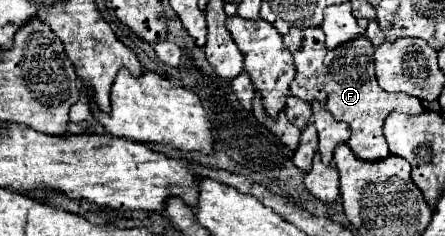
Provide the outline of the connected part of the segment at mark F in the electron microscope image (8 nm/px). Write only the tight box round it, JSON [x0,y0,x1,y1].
[326,36,422,160]

